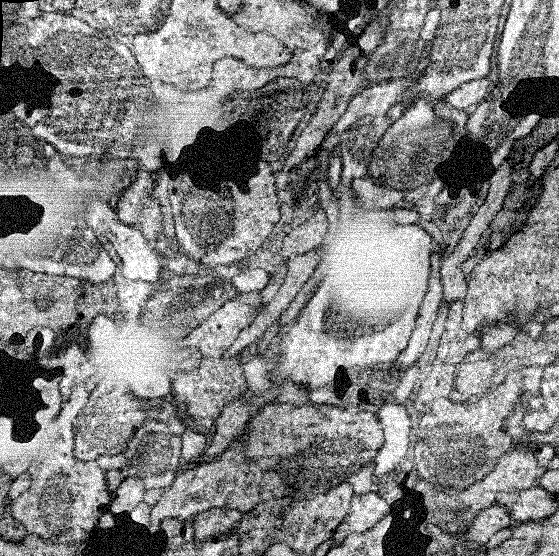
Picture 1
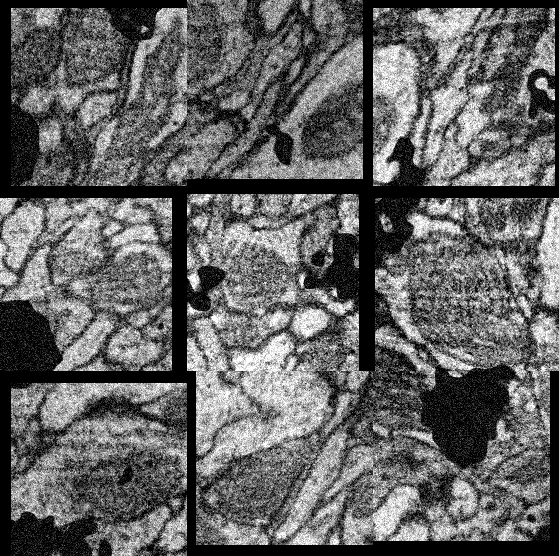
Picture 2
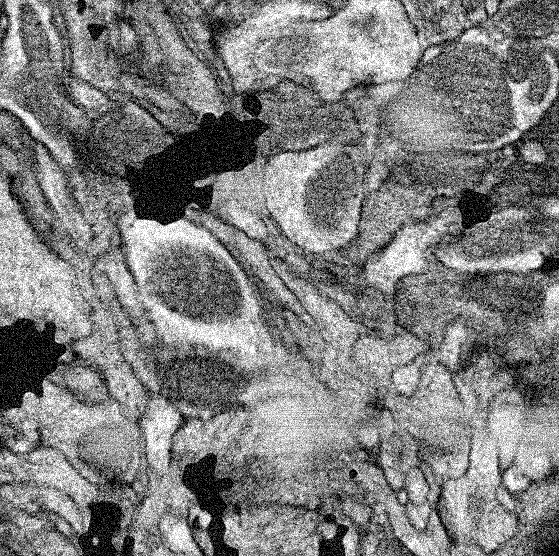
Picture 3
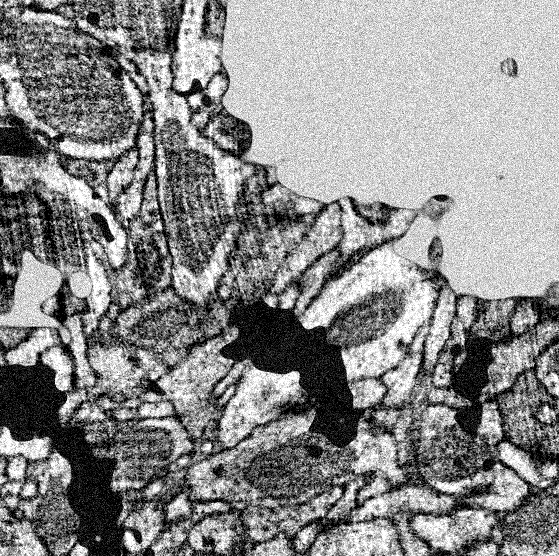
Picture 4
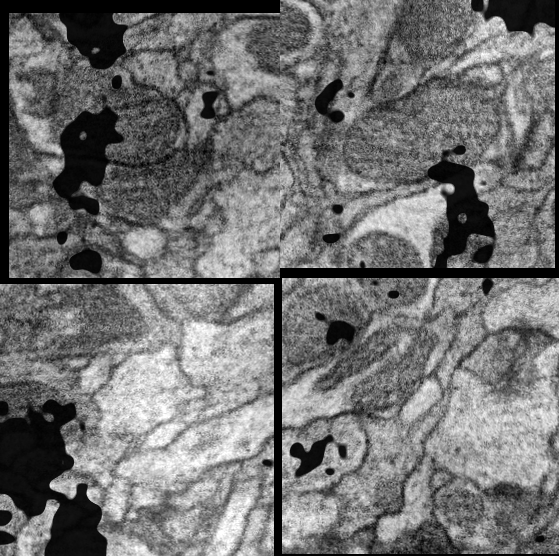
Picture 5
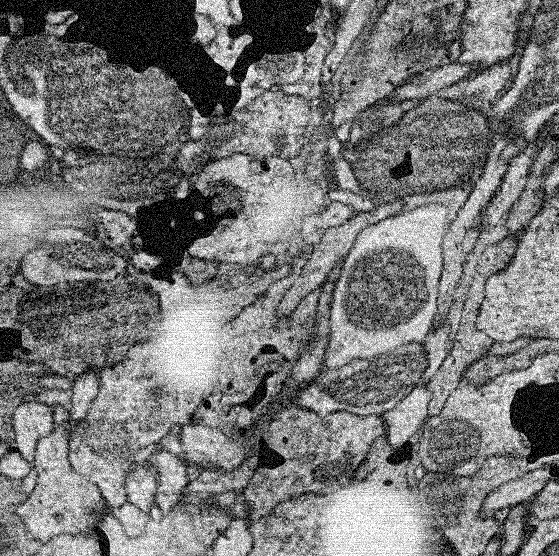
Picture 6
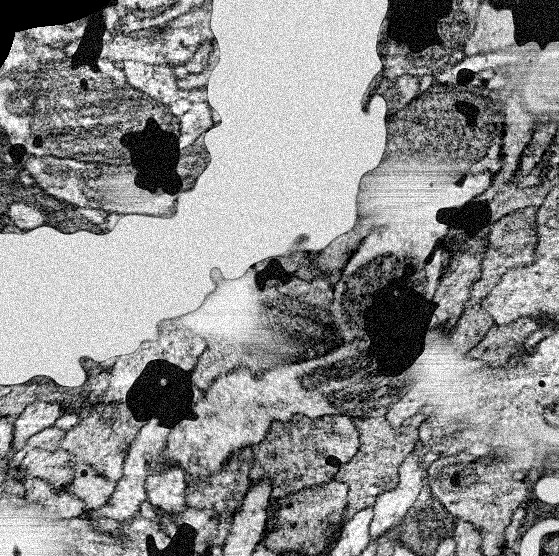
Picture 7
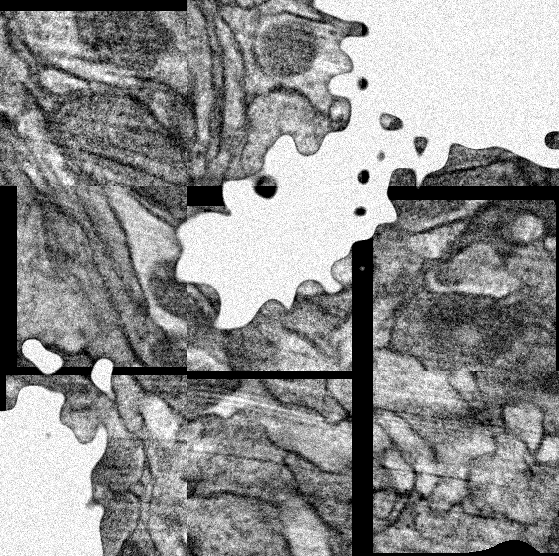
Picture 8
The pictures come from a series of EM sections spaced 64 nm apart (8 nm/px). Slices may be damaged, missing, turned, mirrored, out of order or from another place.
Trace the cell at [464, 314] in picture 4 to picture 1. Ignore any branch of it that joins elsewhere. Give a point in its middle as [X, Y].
[533, 280]

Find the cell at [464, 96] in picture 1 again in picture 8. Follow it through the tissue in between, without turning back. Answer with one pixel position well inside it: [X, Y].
[59, 82]

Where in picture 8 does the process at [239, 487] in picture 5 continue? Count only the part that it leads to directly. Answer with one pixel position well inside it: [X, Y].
[306, 533]

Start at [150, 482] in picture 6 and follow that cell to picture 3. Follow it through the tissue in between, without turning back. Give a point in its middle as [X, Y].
[416, 488]

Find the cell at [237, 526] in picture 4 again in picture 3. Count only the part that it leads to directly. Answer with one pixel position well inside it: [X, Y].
[353, 509]

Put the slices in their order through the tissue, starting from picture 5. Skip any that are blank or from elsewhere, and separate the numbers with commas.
5, 7, 8, 6, 3, 1, 2, 4

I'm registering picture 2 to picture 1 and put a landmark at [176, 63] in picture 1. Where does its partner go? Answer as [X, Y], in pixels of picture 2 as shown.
[548, 279]

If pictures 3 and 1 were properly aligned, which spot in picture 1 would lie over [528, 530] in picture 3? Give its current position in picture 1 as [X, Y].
[1, 512]

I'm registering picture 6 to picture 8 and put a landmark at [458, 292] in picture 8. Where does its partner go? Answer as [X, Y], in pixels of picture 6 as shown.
[91, 278]

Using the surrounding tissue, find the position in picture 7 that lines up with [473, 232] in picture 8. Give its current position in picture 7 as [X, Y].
[72, 218]

